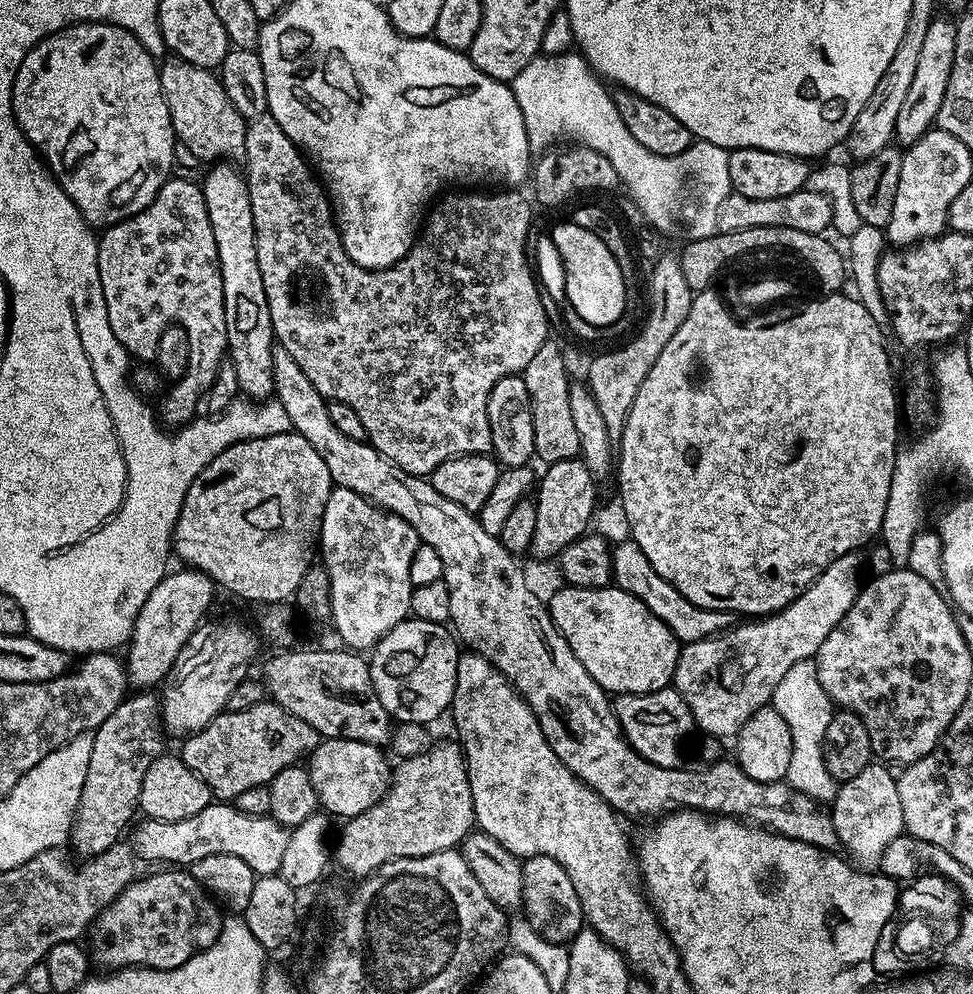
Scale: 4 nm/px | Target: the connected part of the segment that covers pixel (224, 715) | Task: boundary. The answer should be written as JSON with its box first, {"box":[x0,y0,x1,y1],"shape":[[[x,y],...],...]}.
{"box":[178,702,321,802],"shape":[[[265,702],[250,706],[250,710],[221,712],[205,728],[187,737],[178,755],[206,782],[217,801],[232,802],[242,790],[267,786],[282,770],[297,767],[312,755],[321,739],[310,722],[302,722],[302,718],[274,702]]]}

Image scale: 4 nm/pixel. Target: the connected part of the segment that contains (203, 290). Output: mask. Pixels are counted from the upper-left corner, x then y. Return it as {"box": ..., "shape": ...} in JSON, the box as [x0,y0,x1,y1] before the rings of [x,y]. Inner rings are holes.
{"box":[96,178,228,388],"shape":[[[169,178],[158,194],[138,214],[107,225],[98,240],[96,257],[102,282],[102,302],[110,318],[114,338],[122,342],[129,357],[155,361],[159,338],[172,325],[180,325],[189,335],[188,368],[200,368],[196,380],[207,388],[214,382],[216,371],[225,363],[228,352],[226,314],[222,302],[222,274],[218,262],[218,246],[214,246],[214,230],[210,230],[210,216],[206,214],[204,193],[199,183]]]}

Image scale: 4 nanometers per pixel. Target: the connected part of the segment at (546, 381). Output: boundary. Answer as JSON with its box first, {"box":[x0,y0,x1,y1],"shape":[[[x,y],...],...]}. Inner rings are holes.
{"box":[523,342,580,465],"shape":[[[553,342],[538,346],[534,358],[523,370],[526,390],[530,394],[530,410],[534,414],[534,446],[536,456],[544,459],[545,465],[557,464],[563,460],[575,460],[580,456],[580,439],[574,427],[574,417],[570,414],[568,386],[570,377],[564,369],[564,356]]]}

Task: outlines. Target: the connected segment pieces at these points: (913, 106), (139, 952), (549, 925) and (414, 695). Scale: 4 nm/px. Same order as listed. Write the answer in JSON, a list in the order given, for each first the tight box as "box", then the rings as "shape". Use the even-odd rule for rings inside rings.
[{"box":[895,18,956,146],"shape":[[[934,18],[930,28],[926,30],[926,38],[922,41],[922,51],[918,57],[918,70],[914,70],[914,82],[910,82],[910,91],[906,93],[906,102],[902,102],[902,110],[898,110],[895,139],[907,146],[922,138],[935,125],[938,110],[942,108],[942,98],[946,94],[946,86],[950,82],[950,70],[954,62],[954,42],[956,41],[956,25],[950,19]]]},{"box":[86,870,222,970],"shape":[[[188,870],[164,871],[168,872],[141,875],[133,880],[122,894],[118,894],[118,898],[114,898],[114,902],[98,913],[86,936],[90,960],[95,967],[96,964],[100,967],[97,969],[170,970],[182,966],[216,943],[222,923],[217,901]]]},{"box":[521,855,584,944],"shape":[[[549,855],[527,857],[521,865],[523,870],[522,910],[531,926],[541,937],[554,944],[566,944],[579,933],[584,926],[581,902],[566,870],[550,858]]]},{"box":[368,618,462,726],"shape":[[[409,618],[394,626],[371,649],[368,669],[374,690],[393,721],[428,726],[449,711],[462,655],[456,644],[457,637],[445,625]]]}]

